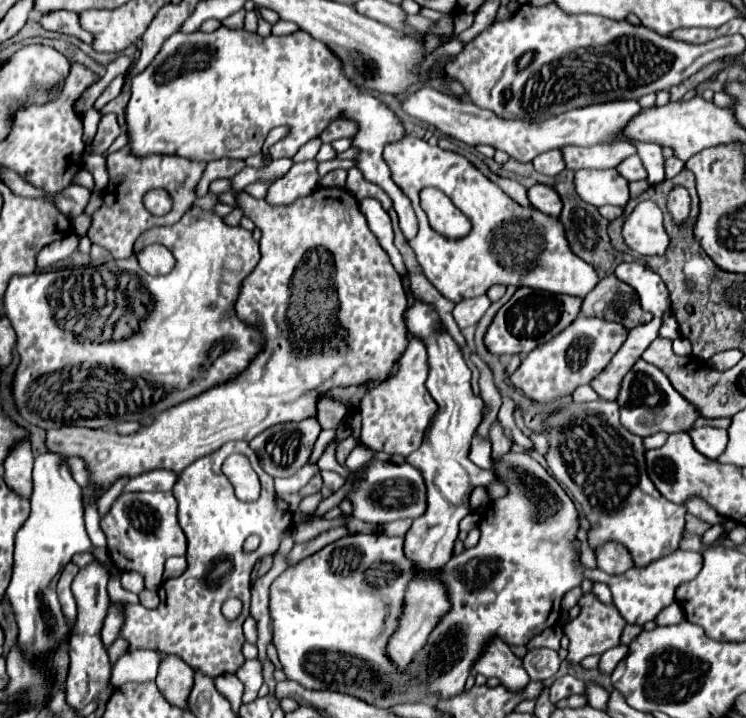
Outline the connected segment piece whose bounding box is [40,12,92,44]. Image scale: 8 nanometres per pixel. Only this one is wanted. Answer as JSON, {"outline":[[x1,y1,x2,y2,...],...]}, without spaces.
{"outline":[[54,12,52,16,42,16,40,24,42,24,44,30,74,36,74,38,86,42,86,44,92,44,92,36,88,36,88,32,80,30,76,12]]}

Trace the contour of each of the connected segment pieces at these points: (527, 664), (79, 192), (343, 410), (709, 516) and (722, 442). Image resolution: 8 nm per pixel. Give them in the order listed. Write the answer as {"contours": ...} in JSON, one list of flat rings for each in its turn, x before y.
{"contours":[[[540,648,540,650,530,650,524,656,524,668,528,672,528,676,532,680,548,680,552,678,558,668,560,668,560,658,558,652,548,650,548,648]],[[70,186,70,188,64,188,62,192,54,194,52,196,52,202,54,206,66,216,66,218,76,218,78,214,82,214,84,206,88,204,88,198,90,198,90,190,84,188,84,186]],[[324,398,317,405,317,419,323,429,336,429,354,408,336,398]],[[688,500,686,510,690,512,690,514,702,518,702,520,711,525,721,524,725,520,725,517,720,516,720,514,718,514,707,502,704,502,704,500]],[[712,426,694,428,690,432,690,438,694,442,694,448,712,460,716,460,726,450,726,444,728,444,728,432]]]}

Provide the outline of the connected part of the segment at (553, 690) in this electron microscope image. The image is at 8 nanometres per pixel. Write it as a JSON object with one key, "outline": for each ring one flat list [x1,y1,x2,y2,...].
{"outline":[[562,676,550,686,550,702,558,702,572,694,586,694,584,682,574,676]]}

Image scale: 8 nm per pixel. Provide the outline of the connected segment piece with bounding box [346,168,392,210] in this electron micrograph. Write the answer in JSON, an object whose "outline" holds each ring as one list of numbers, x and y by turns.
{"outline":[[350,168,348,170,346,190,352,196,374,196,376,200,380,200,385,210,392,207,392,201,389,196,385,192,380,192,380,188,376,188,374,184,368,184,368,180,364,180,364,176,362,176,362,172,358,168]]}

